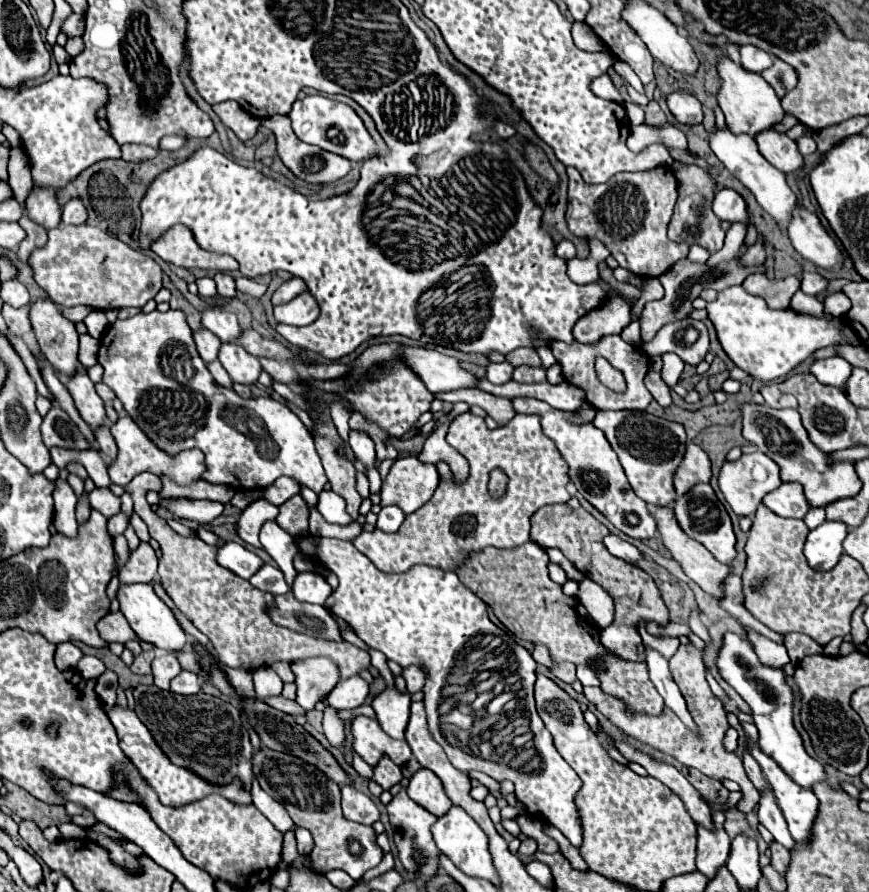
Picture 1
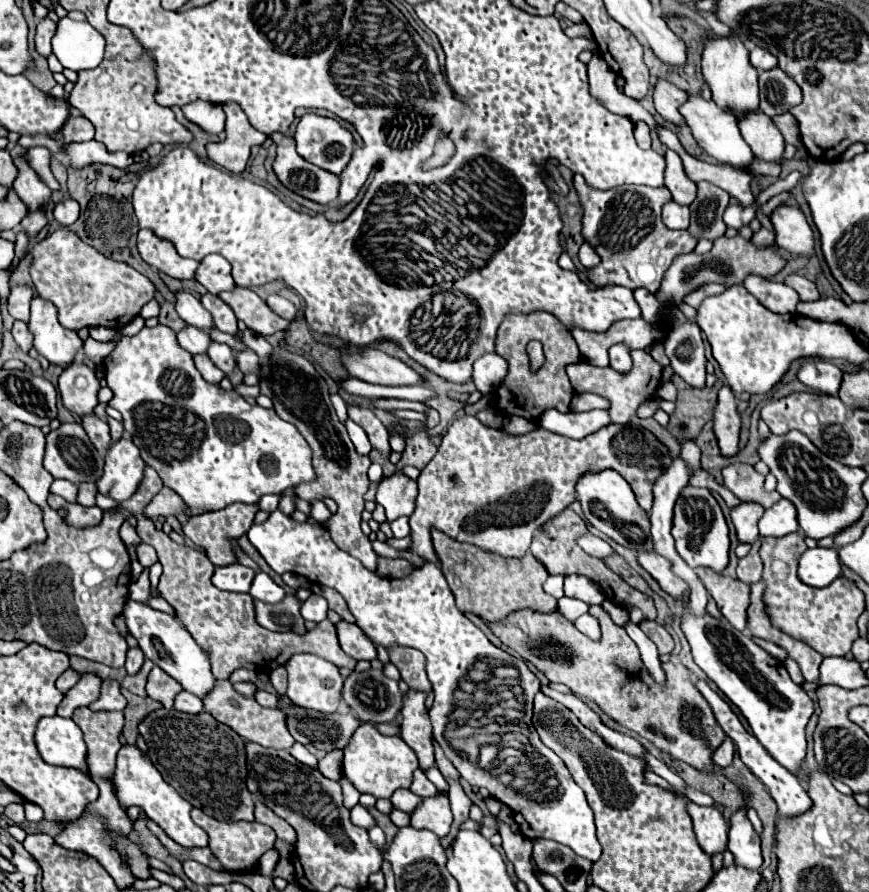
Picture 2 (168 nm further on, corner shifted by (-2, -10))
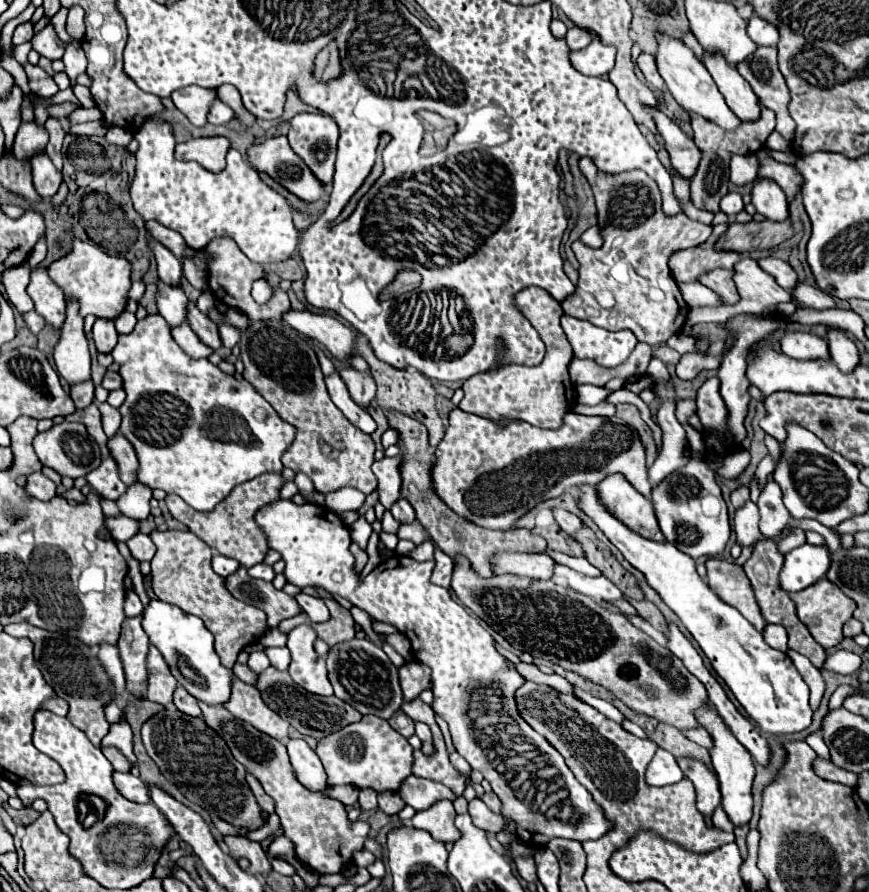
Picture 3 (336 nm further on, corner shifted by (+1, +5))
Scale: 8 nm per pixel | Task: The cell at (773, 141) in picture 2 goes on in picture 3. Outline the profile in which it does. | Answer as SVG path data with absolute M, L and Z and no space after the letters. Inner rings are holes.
M704 53L704 65L710 71L712 79L716 81L720 93L724 95L728 107L734 111L734 115L744 123L754 123L760 117L762 105L756 97L756 93L742 81L740 73L730 67L720 55Z

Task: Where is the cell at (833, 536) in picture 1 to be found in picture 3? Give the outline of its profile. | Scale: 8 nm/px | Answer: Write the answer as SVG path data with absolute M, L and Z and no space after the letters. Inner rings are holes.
M804 543L784 557L780 571L780 587L784 591L800 591L826 575L830 567L830 549L826 545Z

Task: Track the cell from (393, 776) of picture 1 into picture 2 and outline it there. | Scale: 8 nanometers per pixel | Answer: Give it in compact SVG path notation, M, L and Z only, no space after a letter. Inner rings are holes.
M397 790L391 796L391 804L393 804L395 810L401 810L405 814L411 814L421 804L421 796L413 794L411 790Z

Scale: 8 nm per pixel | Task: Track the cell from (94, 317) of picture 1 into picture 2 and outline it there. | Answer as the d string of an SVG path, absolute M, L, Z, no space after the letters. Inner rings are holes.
M91 328L89 332L91 332L91 338L95 338L97 342L111 342L115 340L115 334L117 334L111 328Z

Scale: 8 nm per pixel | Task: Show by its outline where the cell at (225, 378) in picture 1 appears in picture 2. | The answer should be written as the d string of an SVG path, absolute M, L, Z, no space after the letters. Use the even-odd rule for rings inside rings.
M195 354L193 360L195 360L197 370L201 372L201 376L203 376L207 382L215 382L215 384L219 384L221 378L225 376L225 374L223 374L223 372L209 360L207 354Z

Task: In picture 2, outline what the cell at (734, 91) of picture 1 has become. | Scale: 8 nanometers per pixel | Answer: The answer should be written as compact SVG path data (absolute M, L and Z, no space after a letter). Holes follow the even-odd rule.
M705 36L701 66L705 82L713 92L713 100L721 108L729 108L735 116L741 116L749 110L759 108L759 88L757 88L757 70L749 62L749 52L745 44L737 36Z

